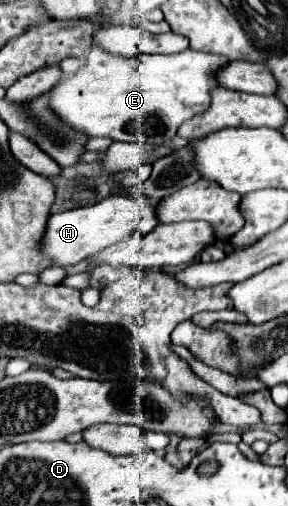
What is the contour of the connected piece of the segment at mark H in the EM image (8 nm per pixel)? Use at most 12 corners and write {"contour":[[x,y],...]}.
{"contour":[[113,195],[51,215],[43,253],[79,263],[151,233],[157,201]]}

